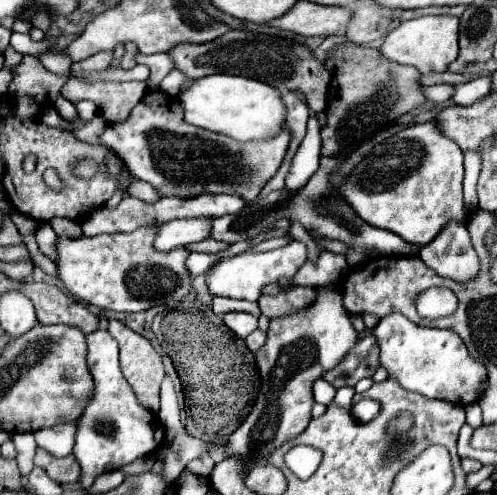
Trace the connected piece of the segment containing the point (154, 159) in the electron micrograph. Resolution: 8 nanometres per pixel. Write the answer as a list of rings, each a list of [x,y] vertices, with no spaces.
[[[149,89],[143,95],[143,101],[131,111],[129,119],[119,125],[109,125],[101,131],[101,141],[109,149],[113,149],[125,163],[125,167],[141,181],[151,183],[163,197],[195,197],[201,193],[233,193],[241,195],[247,203],[255,201],[261,187],[275,175],[279,169],[283,155],[289,145],[289,131],[283,129],[277,137],[267,141],[247,141],[239,143],[229,139],[227,135],[205,131],[201,127],[193,127],[185,123],[181,117],[181,103],[179,99],[170,98],[161,89]]]

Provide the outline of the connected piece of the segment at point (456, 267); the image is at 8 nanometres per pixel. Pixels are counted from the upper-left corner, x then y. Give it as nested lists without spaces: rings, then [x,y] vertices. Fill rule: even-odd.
[[[449,223],[433,243],[421,247],[419,257],[437,275],[457,283],[473,281],[479,273],[479,257],[471,245],[467,227],[461,223]]]

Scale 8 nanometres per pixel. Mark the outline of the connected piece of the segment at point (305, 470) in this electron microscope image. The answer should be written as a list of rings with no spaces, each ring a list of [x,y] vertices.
[[[295,445],[285,453],[285,465],[299,477],[307,479],[313,475],[317,465],[321,463],[321,451],[309,445]]]

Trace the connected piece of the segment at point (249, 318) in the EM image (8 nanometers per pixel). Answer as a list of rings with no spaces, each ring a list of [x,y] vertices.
[[[225,313],[225,325],[241,339],[257,329],[257,317],[249,313]]]

